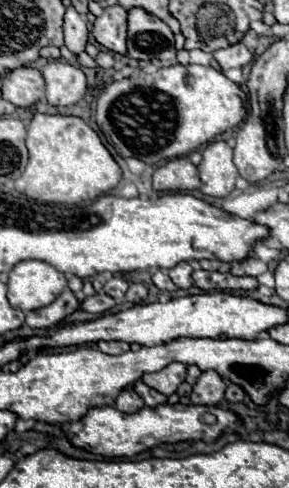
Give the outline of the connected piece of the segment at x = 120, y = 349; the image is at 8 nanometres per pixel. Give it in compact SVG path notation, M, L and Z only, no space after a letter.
M99 341L97 347L107 355L121 355L121 353L129 351L129 345L121 343L121 341Z

